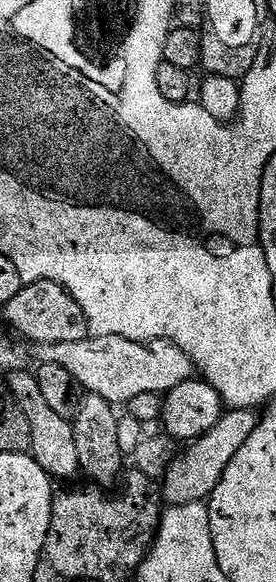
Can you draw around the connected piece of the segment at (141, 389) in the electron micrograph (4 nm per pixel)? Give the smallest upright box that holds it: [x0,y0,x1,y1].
[38,336,195,404]

